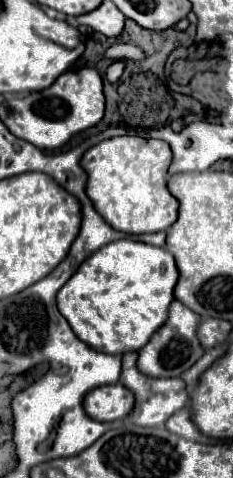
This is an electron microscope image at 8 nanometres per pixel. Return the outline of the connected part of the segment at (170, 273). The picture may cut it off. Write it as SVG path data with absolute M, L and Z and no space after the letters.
M119 239L103 245L79 265L77 273L57 293L57 307L75 335L81 335L81 341L89 347L123 355L139 351L167 321L177 279L179 271L167 249Z

